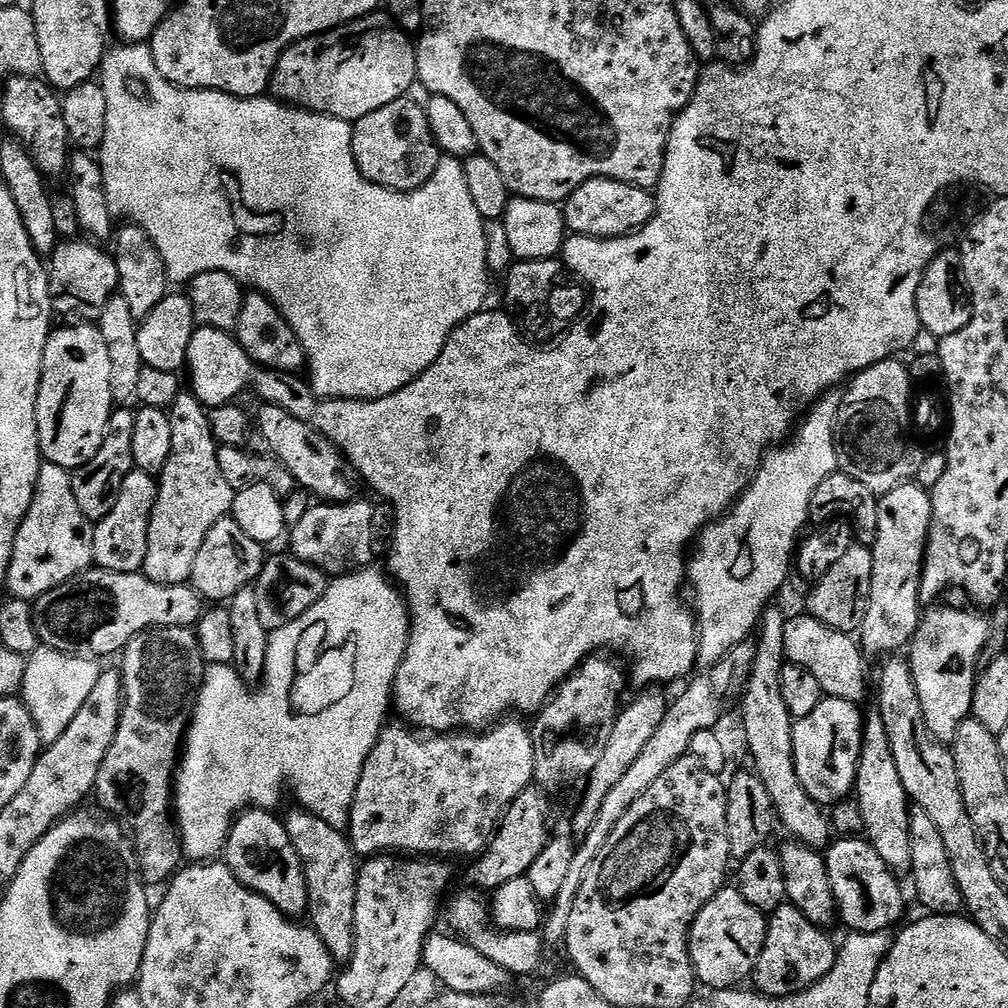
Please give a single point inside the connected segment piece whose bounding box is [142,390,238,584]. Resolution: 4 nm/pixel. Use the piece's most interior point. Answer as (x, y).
(193, 495)

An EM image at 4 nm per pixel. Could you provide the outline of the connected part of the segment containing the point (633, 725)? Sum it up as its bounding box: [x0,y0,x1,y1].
[571,686,670,838]

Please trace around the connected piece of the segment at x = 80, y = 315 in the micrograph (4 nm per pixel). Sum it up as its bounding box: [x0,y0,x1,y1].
[48,238,118,322]

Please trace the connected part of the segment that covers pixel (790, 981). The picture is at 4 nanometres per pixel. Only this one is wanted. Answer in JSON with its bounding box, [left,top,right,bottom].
[754,902,838,996]

